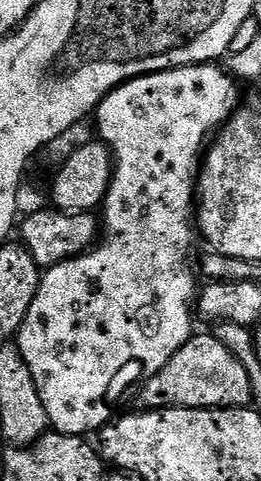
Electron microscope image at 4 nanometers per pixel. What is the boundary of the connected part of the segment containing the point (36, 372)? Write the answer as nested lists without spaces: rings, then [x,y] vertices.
[[[215,63],[183,65],[180,69],[169,69],[161,73],[147,73],[143,77],[135,77],[124,85],[118,85],[112,93],[107,94],[93,114],[98,140],[111,150],[113,158],[111,186],[107,189],[107,198],[101,206],[101,240],[80,257],[63,261],[40,276],[39,290],[17,334],[19,350],[21,355],[25,355],[25,363],[29,363],[33,383],[37,383],[37,395],[41,395],[41,403],[47,412],[50,428],[56,433],[83,437],[91,435],[87,433],[93,432],[94,429],[102,430],[112,420],[111,405],[117,404],[126,395],[127,388],[135,380],[136,382],[140,380],[139,369],[144,369],[144,374],[147,375],[161,371],[161,367],[165,367],[165,363],[169,363],[169,359],[173,359],[173,355],[177,355],[177,351],[181,351],[183,344],[193,336],[191,313],[193,317],[193,306],[197,301],[197,284],[195,285],[195,277],[190,273],[190,269],[191,248],[195,245],[195,237],[197,241],[197,182],[201,158],[204,156],[209,138],[230,119],[231,114],[241,104],[239,89],[235,86],[236,78],[226,68],[223,70],[218,69],[219,67]]]

